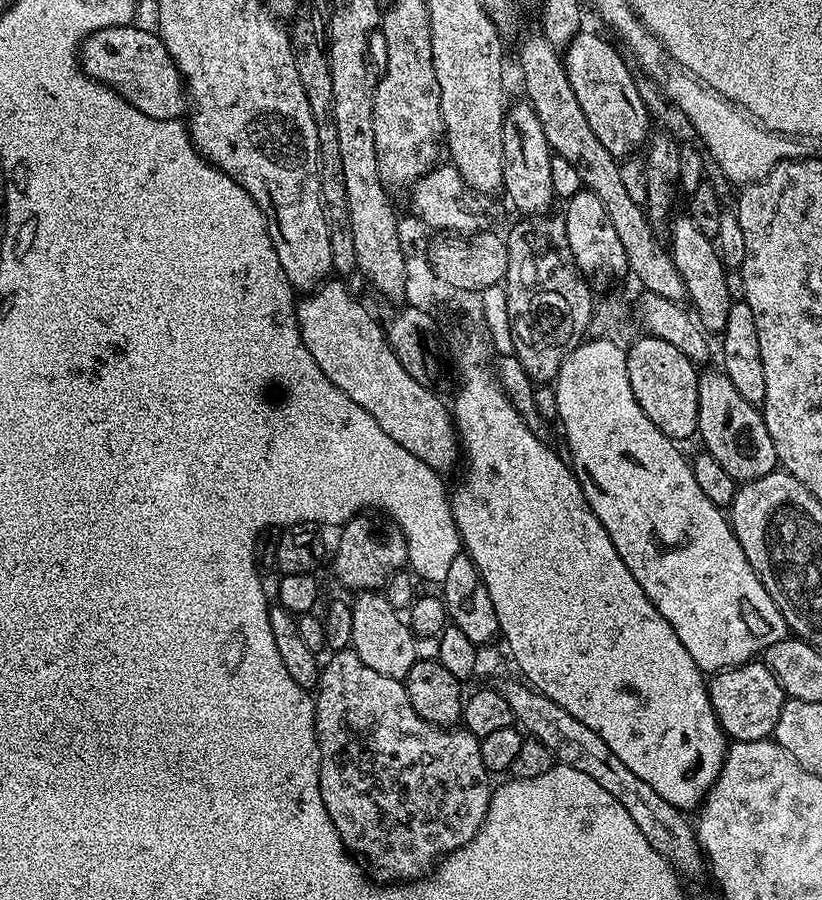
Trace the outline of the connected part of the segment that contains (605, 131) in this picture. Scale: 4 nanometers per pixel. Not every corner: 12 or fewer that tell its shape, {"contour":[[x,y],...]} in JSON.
{"contour":[[611,39],[563,49],[590,130],[614,157],[649,143],[637,77]]}

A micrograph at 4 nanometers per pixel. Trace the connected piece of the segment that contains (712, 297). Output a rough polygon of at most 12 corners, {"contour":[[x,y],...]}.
{"contour":[[687,214],[670,253],[705,333],[723,333],[734,297],[713,237]]}

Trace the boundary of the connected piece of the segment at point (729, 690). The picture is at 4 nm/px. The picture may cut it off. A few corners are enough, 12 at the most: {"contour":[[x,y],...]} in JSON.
{"contour":[[762,662],[707,681],[725,736],[767,740],[786,699]]}

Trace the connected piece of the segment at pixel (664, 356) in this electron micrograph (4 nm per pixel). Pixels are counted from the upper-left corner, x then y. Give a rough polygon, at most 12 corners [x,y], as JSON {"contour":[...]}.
{"contour":[[641,335],[630,390],[671,440],[698,432],[698,375],[682,350]]}

